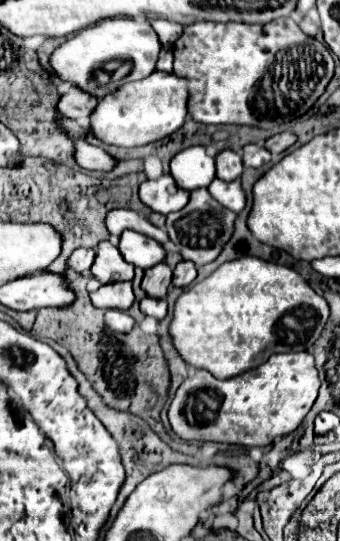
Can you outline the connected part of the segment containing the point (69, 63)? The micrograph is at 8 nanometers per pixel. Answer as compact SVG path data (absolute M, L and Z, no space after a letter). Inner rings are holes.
M108 18L108 20L102 20L102 22L94 24L94 26L88 26L88 28L80 30L76 36L68 38L60 48L54 50L54 54L50 56L50 64L52 64L52 70L64 82L76 84L84 92L102 98L102 96L110 94L112 88L118 88L124 82L140 80L140 78L146 78L148 74L152 74L152 70L156 70L160 48L162 48L160 38L154 32L150 20ZM112 60L128 60L128 62L132 62L132 70L122 80L114 80L114 82L108 80L104 86L100 86L96 74L98 74L100 66L104 66L104 64L108 64Z

